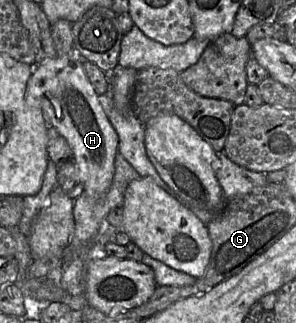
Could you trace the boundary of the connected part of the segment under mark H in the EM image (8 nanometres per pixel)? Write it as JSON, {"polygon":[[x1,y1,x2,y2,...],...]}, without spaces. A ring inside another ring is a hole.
{"polygon":[[73,48,65,55,44,58,28,80,27,100,30,106,41,109,47,99,56,109,56,117,47,117,46,124,55,128,72,149,84,192,98,196,105,193,112,183,118,135,88,80,83,68,84,61,87,60]]}

